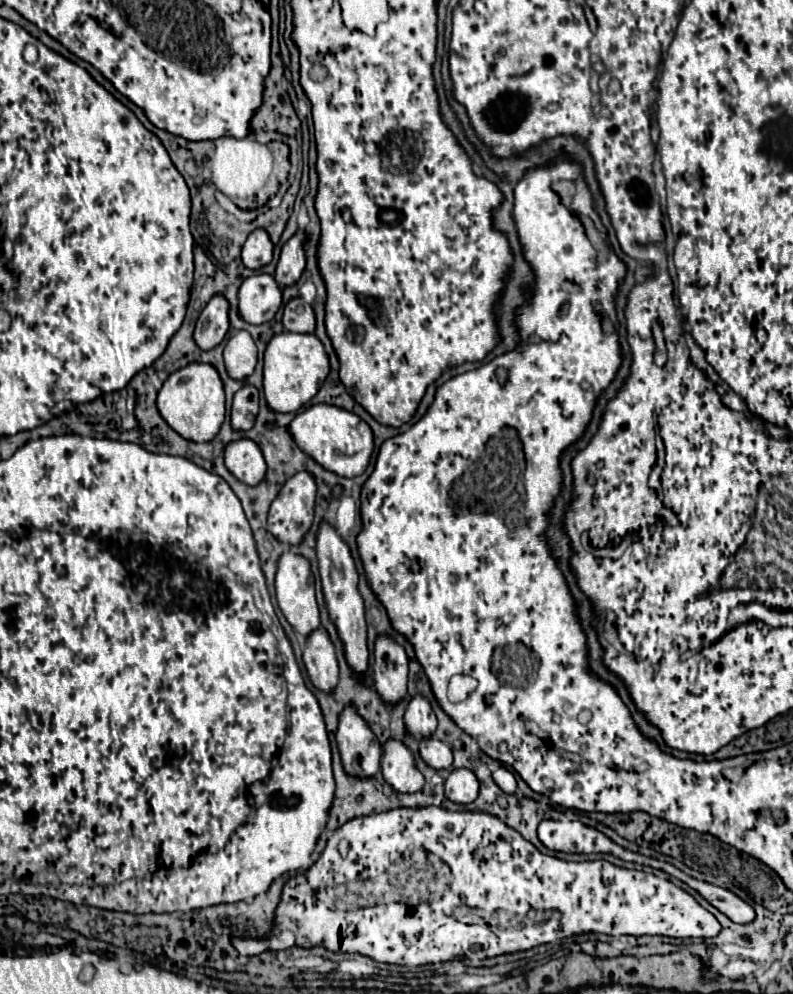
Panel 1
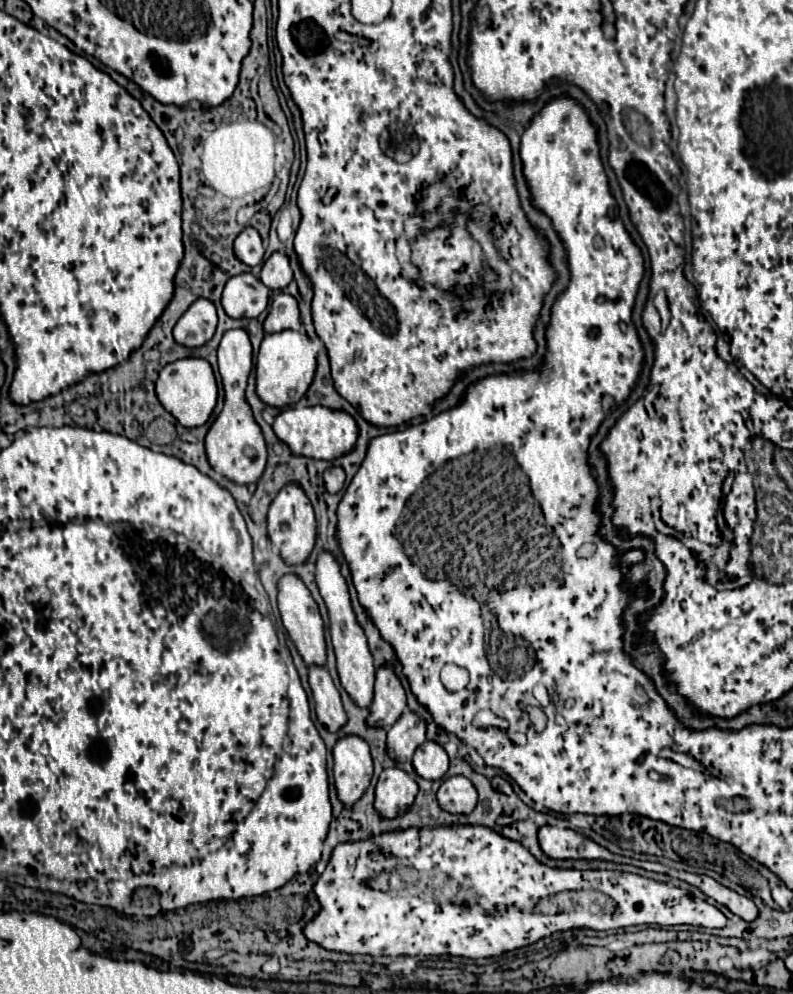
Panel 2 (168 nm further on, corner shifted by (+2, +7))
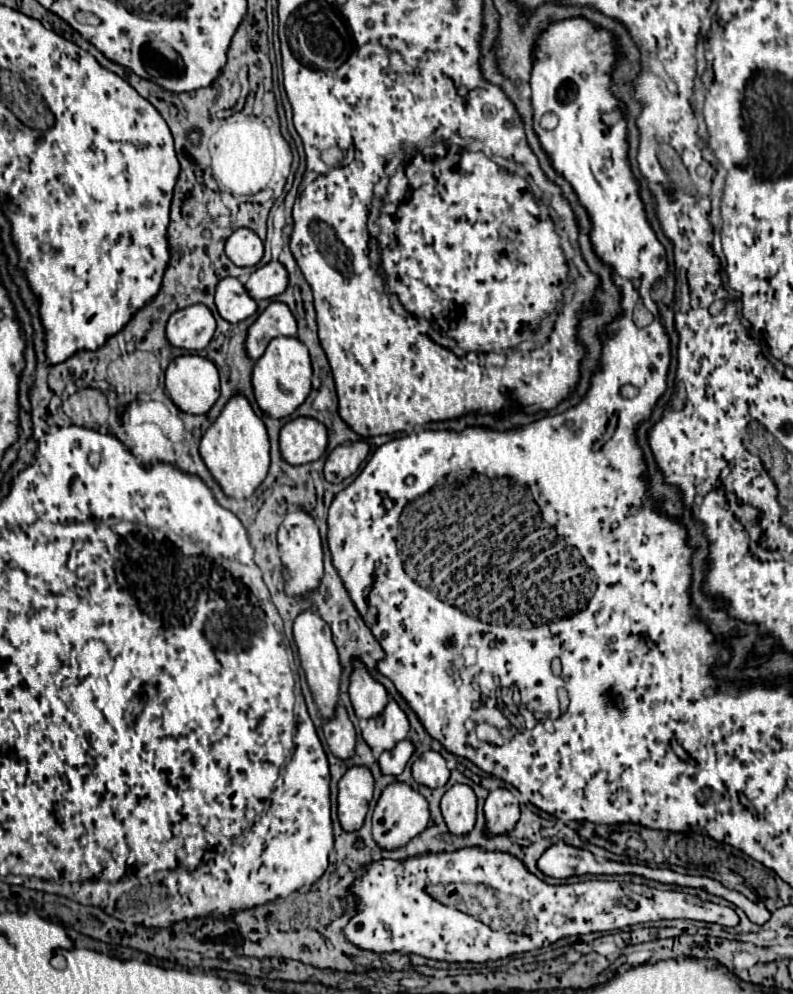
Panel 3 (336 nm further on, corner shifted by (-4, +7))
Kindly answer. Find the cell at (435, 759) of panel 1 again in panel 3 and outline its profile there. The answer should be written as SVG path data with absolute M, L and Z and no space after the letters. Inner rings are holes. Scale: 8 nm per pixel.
M426 751L412 763L412 775L418 783L436 789L446 785L450 771L446 767L446 759L438 751Z

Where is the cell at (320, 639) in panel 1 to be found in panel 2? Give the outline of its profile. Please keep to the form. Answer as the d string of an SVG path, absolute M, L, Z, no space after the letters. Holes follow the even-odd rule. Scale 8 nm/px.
M310 667L310 689L318 721L330 733L338 733L346 723L346 715L340 693L336 691L326 667Z

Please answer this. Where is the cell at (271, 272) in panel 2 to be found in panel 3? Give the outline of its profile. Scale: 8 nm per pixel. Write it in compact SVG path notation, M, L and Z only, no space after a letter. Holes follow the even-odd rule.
M274 259L268 265L256 269L250 275L250 279L246 281L246 289L258 301L276 297L276 295L284 293L286 287L288 287L288 271L278 259Z

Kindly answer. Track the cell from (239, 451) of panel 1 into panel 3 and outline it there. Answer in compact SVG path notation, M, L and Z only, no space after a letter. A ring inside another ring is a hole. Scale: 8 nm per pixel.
M242 393L232 395L220 417L208 427L200 443L200 455L228 497L250 497L266 479L270 467L268 431Z

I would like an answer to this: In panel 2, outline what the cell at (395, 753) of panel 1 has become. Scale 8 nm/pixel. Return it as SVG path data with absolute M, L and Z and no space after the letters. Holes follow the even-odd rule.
M398 767L384 769L376 785L376 811L382 819L394 819L400 811L408 811L416 799L416 781Z

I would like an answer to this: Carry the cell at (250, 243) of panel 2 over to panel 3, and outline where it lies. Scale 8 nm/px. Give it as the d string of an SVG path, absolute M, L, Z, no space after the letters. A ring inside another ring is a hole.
M236 229L226 241L226 255L238 267L258 265L264 255L264 243L252 229Z

